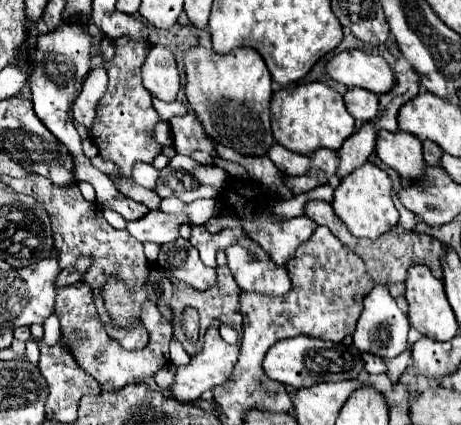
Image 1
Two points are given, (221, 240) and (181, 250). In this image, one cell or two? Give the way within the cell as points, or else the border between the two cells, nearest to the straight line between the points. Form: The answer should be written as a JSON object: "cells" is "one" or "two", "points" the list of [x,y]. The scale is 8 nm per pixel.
{"cells":"two","points":[[189,240],[189,242],[191,242],[191,244],[199,251],[199,256],[201,257],[203,264],[205,266],[216,269]]}

